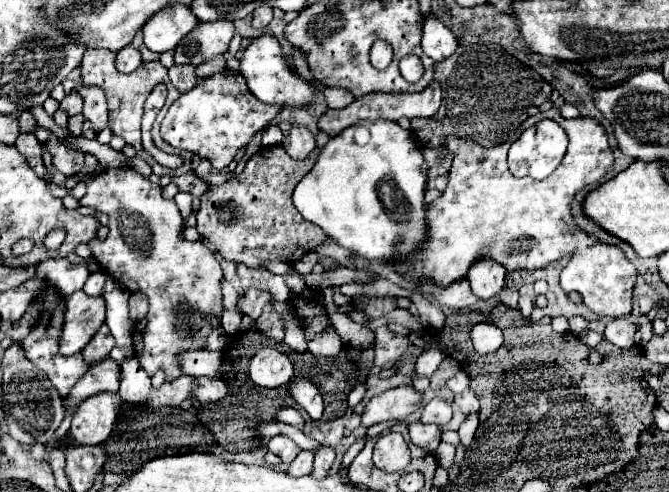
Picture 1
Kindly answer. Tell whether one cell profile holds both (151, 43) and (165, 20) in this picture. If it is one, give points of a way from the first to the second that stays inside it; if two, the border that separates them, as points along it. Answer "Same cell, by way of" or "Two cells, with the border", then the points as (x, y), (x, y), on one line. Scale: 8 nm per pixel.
Same cell, by way of (161, 41)

